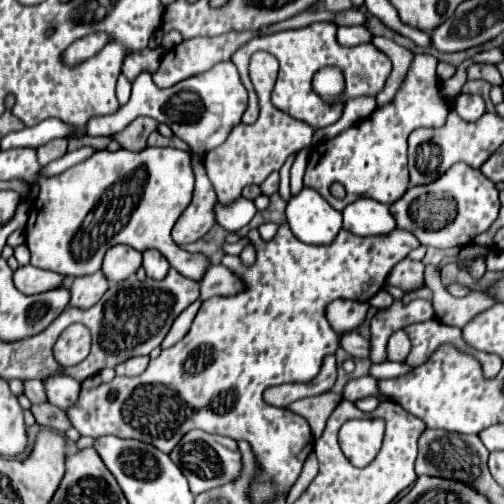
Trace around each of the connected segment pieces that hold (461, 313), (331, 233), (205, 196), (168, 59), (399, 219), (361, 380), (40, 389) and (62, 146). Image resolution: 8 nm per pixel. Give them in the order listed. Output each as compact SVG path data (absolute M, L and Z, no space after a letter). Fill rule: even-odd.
M440 283L434 285L432 291L434 291L432 305L436 309L436 319L452 327L464 327L474 315L496 303L492 297L484 295L482 291L470 291L466 297L456 299Z
M310 187L288 199L286 219L294 235L310 245L328 245L342 229L342 213Z
M192 155L192 167L194 167L194 175L196 175L194 197L172 229L172 239L178 245L194 243L202 235L206 235L210 231L210 227L216 223L214 213L212 213L212 207L216 203L216 193L204 171L202 157Z
M242 31L242 33L224 33L224 35L218 35L218 37L196 37L196 39L186 39L182 41L180 45L176 45L174 49L166 51L166 55L162 55L160 59L160 67L156 69L154 73L154 83L160 87L160 89L166 89L166 87L172 87L176 85L178 81L182 79L188 79L196 73L204 73L208 71L212 65L220 63L220 61L228 61L232 57L232 53L244 45L248 39L256 37L258 33L256 31Z
M466 163L452 165L444 175L440 175L440 179L434 179L428 185L410 187L394 205L390 205L392 217L396 219L396 227L412 231L412 235L416 235L422 245L436 249L470 245L476 235L484 233L496 221L498 209L500 201L494 183L484 177L480 169L466 167ZM452 201L456 201L454 219Z
M372 375L350 379L342 391L342 397L348 401L358 401L358 399L368 397L368 395L378 395L378 385L376 385L376 379Z
M28 379L24 381L24 395L32 401L32 403L44 403L46 395L44 395L44 385L40 379Z
M54 139L54 141L38 147L38 149L36 149L38 163L44 167L44 165L48 165L50 161L60 159L60 157L66 153L66 147L68 147L68 139Z

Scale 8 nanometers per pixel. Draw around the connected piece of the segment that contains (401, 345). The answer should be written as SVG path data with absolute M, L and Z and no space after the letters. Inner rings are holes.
M400 329L396 331L390 341L388 341L388 347L386 347L386 353L388 353L388 359L390 361L404 361L406 355L410 351L410 341L408 341L408 335Z

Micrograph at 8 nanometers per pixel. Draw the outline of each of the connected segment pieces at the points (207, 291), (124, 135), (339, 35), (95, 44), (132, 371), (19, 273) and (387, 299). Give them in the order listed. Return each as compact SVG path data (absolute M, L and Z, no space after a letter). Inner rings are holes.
M212 265L208 269L208 273L204 275L204 279L200 281L200 299L206 301L214 295L230 297L230 295L236 295L244 289L246 289L244 281L234 271L230 271L224 265Z
M136 117L122 133L110 135L112 141L118 141L122 149L132 149L132 151L140 151L142 147L146 147L146 139L148 135L156 129L156 121L152 121L150 117Z
M358 25L358 27L338 27L338 31L336 31L336 41L340 45L344 45L344 47L370 43L370 39L372 39L372 35L370 35L370 31L364 25Z
M92 33L92 35L86 35L82 39L78 39L64 51L62 55L62 61L66 65L78 65L86 59L93 57L98 53L112 37L110 35L104 35L104 33Z
M134 357L134 359L128 359L128 361L124 361L124 363L120 363L118 367L116 367L116 375L128 375L128 377L132 377L132 375L140 375L146 367L148 367L148 357Z
M24 265L14 271L12 281L20 293L36 295L40 291L50 291L60 287L64 283L64 277L56 275L54 271L44 271L44 269L36 269L34 265Z
M380 289L380 291L370 299L370 305L376 307L376 309L384 309L384 307L390 307L392 301L394 301L394 299L390 297L390 293L384 291L384 289Z

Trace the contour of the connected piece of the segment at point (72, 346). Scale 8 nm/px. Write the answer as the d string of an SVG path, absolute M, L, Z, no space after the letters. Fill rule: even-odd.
M76 323L62 331L60 339L54 343L54 359L62 367L72 367L84 361L90 353L92 344L91 334L84 325Z

